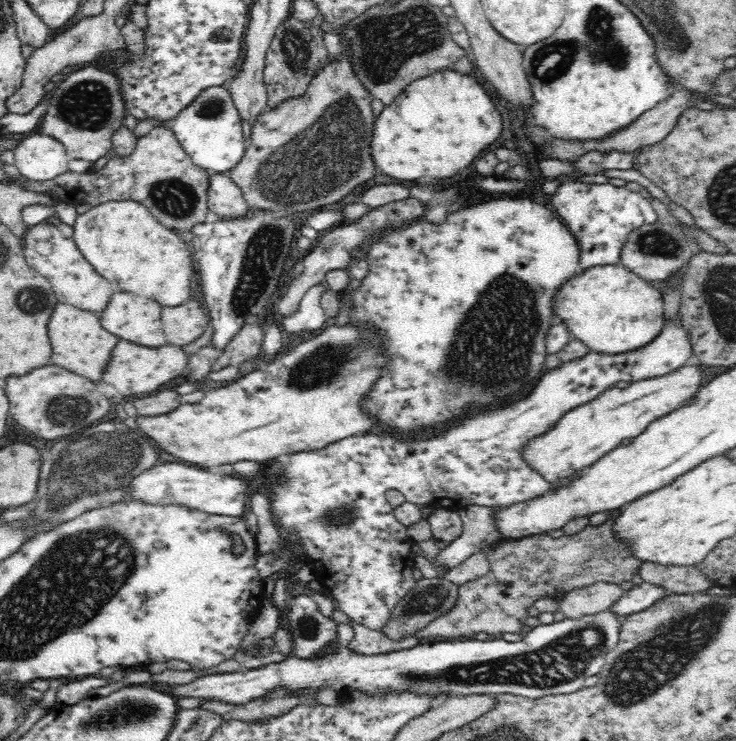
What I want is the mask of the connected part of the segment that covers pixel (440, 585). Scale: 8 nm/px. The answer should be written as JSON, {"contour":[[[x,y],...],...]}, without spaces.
{"contour":[[[443,575],[442,577],[436,576],[431,579],[420,578],[420,580],[415,582],[414,588],[409,590],[406,596],[403,596],[392,609],[390,618],[381,628],[382,634],[392,640],[400,640],[400,638],[412,636],[414,632],[426,628],[429,622],[448,612],[456,604],[458,595],[459,586],[444,579]]]}

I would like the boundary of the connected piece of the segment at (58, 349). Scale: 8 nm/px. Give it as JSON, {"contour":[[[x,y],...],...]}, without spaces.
{"contour":[[[58,302],[48,324],[48,334],[52,340],[52,364],[58,364],[94,383],[103,380],[102,374],[110,362],[112,348],[118,344],[118,338],[104,330],[100,316],[101,313]]]}

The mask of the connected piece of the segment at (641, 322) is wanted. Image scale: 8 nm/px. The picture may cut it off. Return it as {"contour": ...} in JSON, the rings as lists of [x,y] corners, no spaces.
{"contour":[[[620,264],[600,265],[585,269],[571,276],[556,291],[553,300],[553,313],[558,322],[563,322],[574,339],[580,340],[590,348],[591,352],[602,354],[622,354],[639,349],[664,328],[663,294],[650,285],[650,281],[636,276],[632,271]]]}

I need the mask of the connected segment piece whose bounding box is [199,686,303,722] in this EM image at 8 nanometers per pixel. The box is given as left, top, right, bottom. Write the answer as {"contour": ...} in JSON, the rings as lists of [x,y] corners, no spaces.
{"contour":[[[274,688],[262,698],[250,700],[246,704],[228,704],[221,700],[202,701],[200,708],[211,710],[219,714],[222,720],[243,720],[244,722],[260,722],[268,718],[278,718],[280,714],[288,712],[290,708],[303,704],[303,698],[297,694],[297,690],[285,690]]]}

